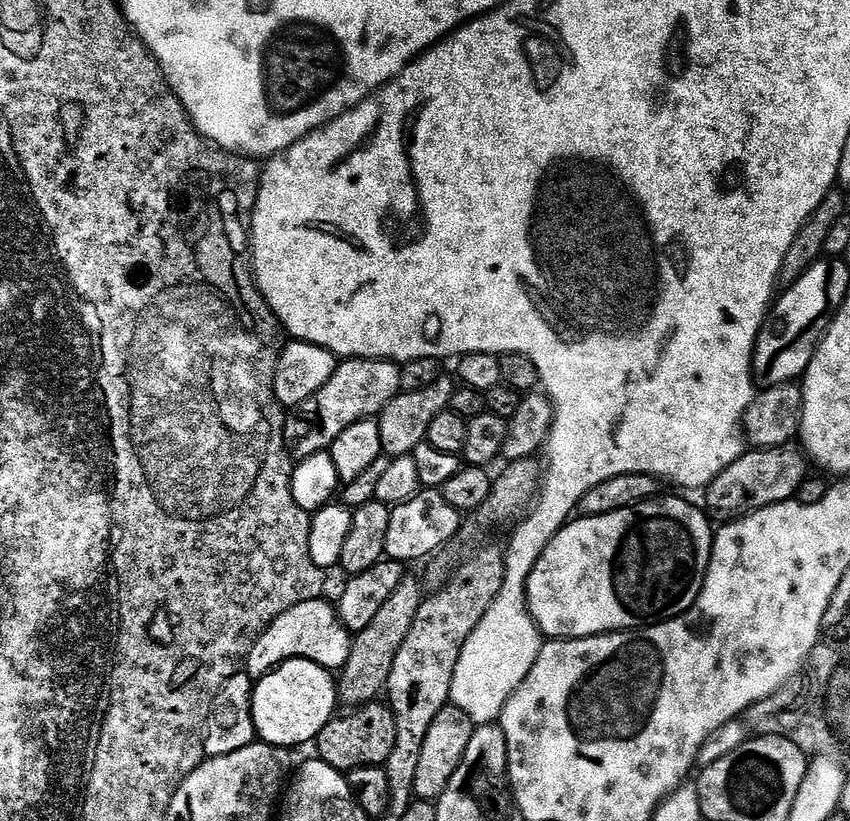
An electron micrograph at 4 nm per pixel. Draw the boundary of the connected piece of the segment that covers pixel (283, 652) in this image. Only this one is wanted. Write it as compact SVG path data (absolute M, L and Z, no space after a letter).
M325 599L307 600L284 611L260 635L261 648L252 648L244 663L244 672L258 682L268 676L273 668L289 660L306 659L328 671L341 669L352 652L353 637L340 620L333 615L332 606Z

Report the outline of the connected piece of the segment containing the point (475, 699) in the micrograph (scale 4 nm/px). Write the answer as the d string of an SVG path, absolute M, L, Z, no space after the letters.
M528 589L516 600L492 601L484 621L484 642L476 648L464 648L464 658L452 682L449 703L464 710L477 725L495 723L505 702L534 668L545 643L528 608Z

